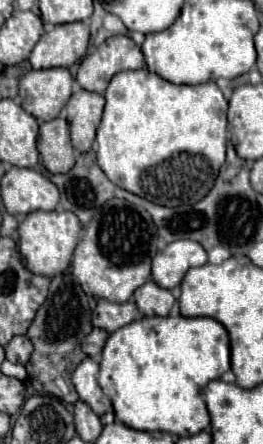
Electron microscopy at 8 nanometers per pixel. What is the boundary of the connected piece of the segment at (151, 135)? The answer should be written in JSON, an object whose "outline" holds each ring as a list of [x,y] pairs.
{"outline":[[[147,68],[119,72],[107,86],[103,120],[97,128],[97,164],[119,188],[153,204],[181,206],[203,200],[213,186],[227,146],[227,100],[215,82],[177,86]]]}

